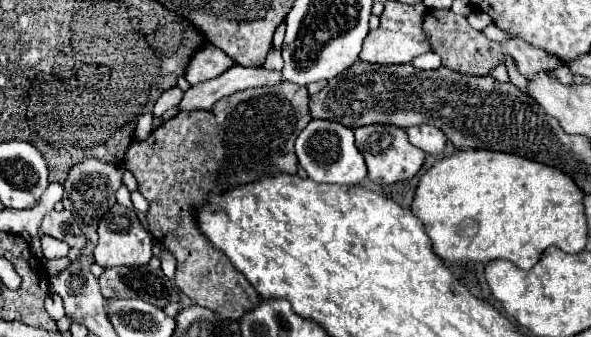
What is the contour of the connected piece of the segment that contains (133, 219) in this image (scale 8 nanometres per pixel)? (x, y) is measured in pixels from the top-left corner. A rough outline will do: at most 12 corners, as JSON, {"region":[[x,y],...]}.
{"region":[[115,204],[99,222],[95,262],[145,266],[153,238]]}

